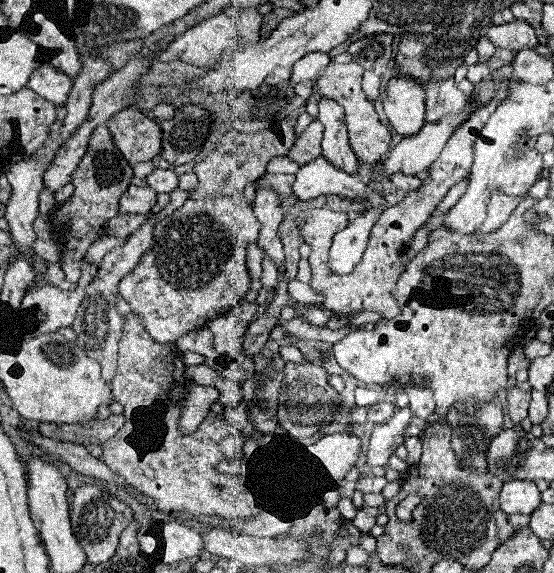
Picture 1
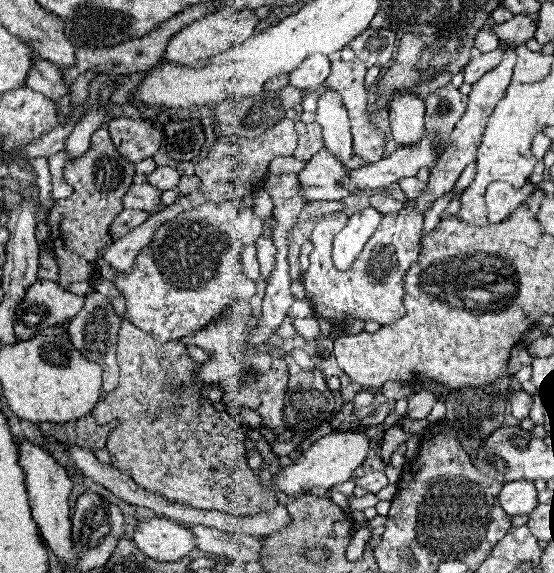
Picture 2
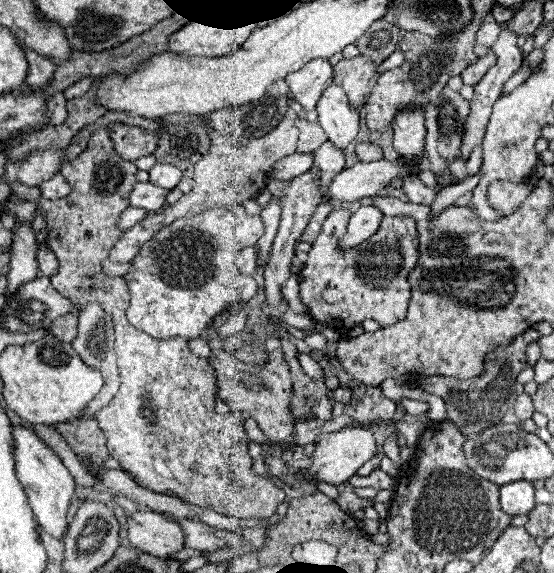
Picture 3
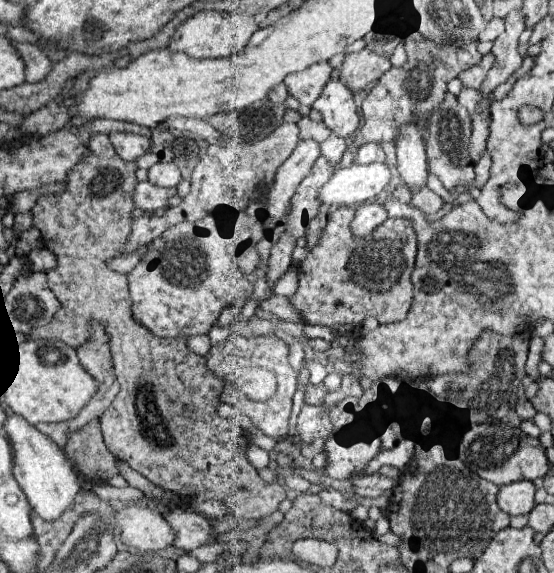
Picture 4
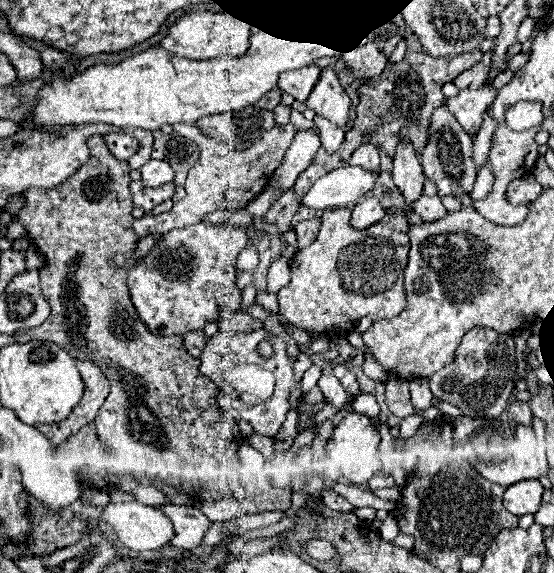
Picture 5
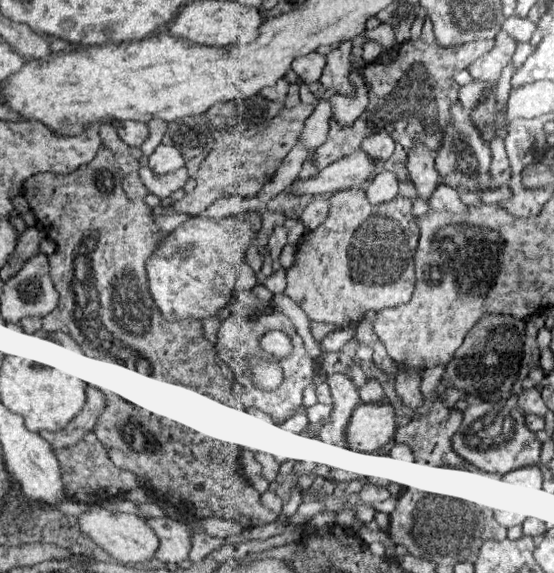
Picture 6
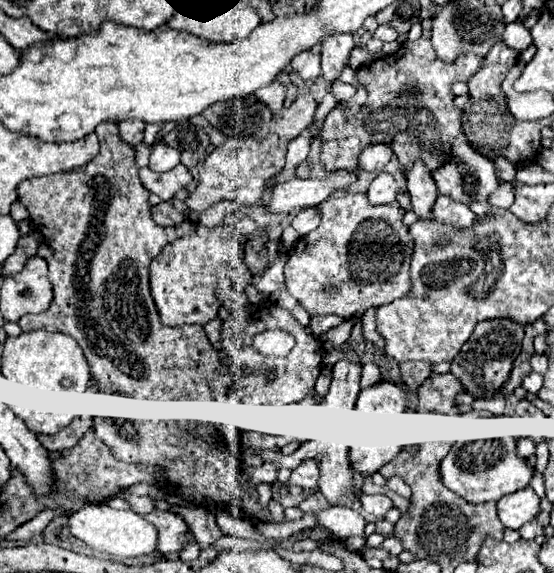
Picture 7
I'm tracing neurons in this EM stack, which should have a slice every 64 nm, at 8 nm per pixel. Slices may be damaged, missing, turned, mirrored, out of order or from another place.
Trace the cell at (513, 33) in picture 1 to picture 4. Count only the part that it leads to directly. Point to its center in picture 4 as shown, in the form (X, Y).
(535, 5)

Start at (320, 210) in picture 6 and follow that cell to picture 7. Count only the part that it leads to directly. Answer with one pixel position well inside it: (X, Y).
(308, 220)

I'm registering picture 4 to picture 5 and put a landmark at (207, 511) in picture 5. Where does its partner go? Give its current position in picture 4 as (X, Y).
(201, 511)

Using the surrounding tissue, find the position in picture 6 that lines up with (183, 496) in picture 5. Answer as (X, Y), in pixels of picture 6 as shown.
(173, 512)

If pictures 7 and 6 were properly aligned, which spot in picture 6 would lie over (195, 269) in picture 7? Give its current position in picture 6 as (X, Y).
(198, 264)

